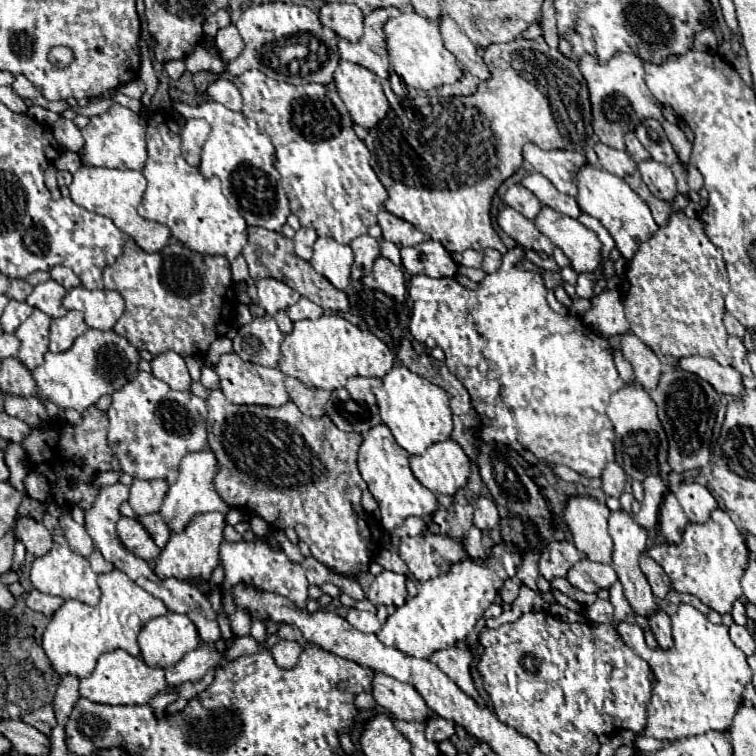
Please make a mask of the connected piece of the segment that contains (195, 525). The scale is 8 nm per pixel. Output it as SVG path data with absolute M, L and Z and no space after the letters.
M208 512L208 514L200 514L196 516L182 534L176 534L168 540L168 544L162 548L160 556L154 562L154 574L158 578L178 578L178 580L192 580L192 578L200 578L200 580L210 580L214 568L218 566L218 546L224 540L222 536L222 528L226 526L224 514L220 512Z

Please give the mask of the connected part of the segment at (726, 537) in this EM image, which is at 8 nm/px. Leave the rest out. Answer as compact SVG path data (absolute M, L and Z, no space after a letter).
M716 508L710 514L710 520L704 524L688 524L684 528L680 544L670 544L666 540L650 546L646 554L656 560L672 582L672 590L688 592L698 596L702 604L726 614L732 610L732 602L742 596L740 578L748 562L748 548L742 530L732 522L728 512Z

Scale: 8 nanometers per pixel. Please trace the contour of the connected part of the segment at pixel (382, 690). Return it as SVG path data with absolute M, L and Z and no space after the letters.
M374 672L372 678L372 696L376 704L380 704L386 712L390 712L394 718L400 720L426 720L434 712L428 710L426 702L412 690L410 684L398 682L384 672Z

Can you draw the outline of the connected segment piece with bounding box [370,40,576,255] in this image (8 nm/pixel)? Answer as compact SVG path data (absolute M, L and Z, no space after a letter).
M514 40L508 44L492 44L492 48L488 46L484 50L484 62L492 78L480 82L478 90L472 96L444 100L434 96L432 106L430 96L416 96L408 100L390 94L390 112L376 128L370 130L370 134L374 134L374 150L380 168L378 178L388 192L384 208L390 214L414 224L432 240L440 240L448 252L464 252L468 248L496 248L502 255L506 254L508 249L500 242L498 234L492 228L490 204L500 182L514 174L520 166L522 146L526 142L536 142L542 150L576 150L570 138L564 138L558 132L548 98L514 66L516 56L518 60L522 60L522 54L526 54L526 44L528 40Z

